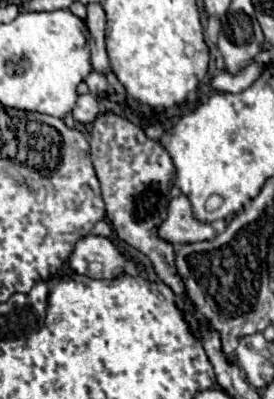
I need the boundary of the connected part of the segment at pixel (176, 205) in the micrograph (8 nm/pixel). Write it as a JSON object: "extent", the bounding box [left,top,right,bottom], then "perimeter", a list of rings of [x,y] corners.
{"extent":[160,195,218,243],"perimeter":[[[180,195],[170,201],[168,217],[164,225],[160,225],[160,237],[172,243],[194,243],[194,241],[210,241],[218,233],[212,223],[198,221],[192,213],[192,205],[186,195]]]}

